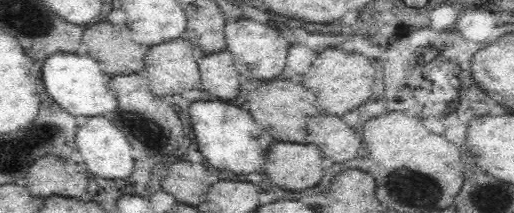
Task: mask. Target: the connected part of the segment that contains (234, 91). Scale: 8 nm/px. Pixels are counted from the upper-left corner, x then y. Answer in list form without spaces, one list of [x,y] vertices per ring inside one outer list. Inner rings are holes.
[[[227,49],[208,55],[198,55],[197,64],[200,77],[202,77],[200,81],[201,90],[208,91],[210,95],[214,95],[219,100],[237,97],[238,91],[240,91],[240,79],[236,73],[237,66],[232,61],[232,54]]]

